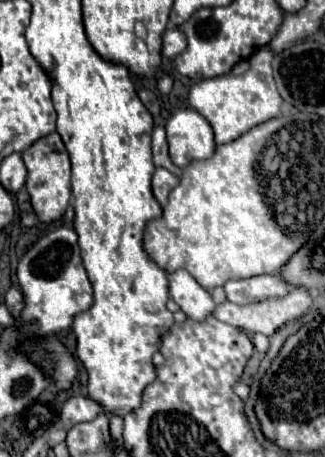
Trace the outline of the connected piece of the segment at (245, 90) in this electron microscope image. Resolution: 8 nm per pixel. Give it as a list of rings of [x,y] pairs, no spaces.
[[[261,47],[251,57],[251,69],[247,73],[243,75],[229,73],[213,79],[203,79],[189,89],[187,103],[209,121],[209,125],[213,127],[217,145],[231,143],[251,127],[281,115],[283,99],[277,93],[277,87],[271,75],[271,59],[273,59],[273,51],[269,47]]]

